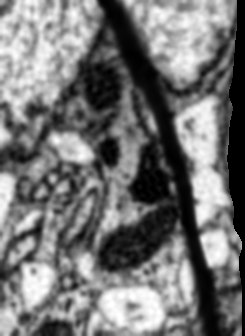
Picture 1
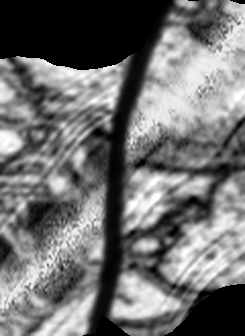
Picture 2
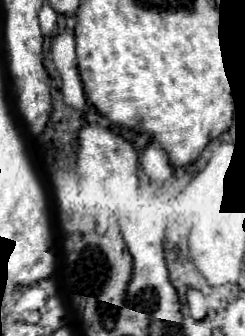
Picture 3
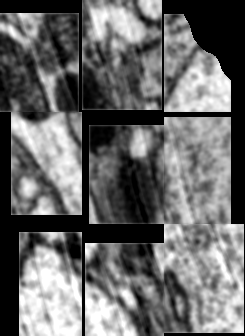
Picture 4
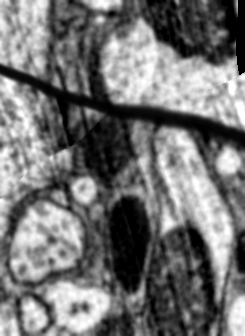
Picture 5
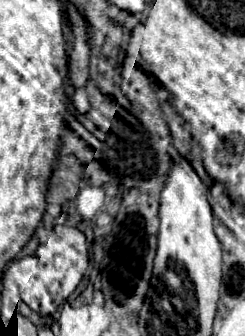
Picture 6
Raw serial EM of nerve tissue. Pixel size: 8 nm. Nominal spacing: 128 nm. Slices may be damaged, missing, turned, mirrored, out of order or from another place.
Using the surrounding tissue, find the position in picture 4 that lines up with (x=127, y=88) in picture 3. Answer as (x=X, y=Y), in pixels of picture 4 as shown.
(x=97, y=330)

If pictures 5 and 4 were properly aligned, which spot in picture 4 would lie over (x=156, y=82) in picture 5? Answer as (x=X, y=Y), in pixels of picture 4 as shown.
(x=89, y=335)

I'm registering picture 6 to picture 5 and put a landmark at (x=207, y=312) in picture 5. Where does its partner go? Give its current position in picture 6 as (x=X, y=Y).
(x=197, y=322)

